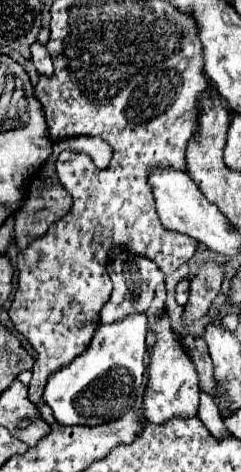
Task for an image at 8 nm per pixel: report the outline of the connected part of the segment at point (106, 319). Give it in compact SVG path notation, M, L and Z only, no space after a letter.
M126 258L126 260L114 260L110 268L112 268L110 278L114 282L114 290L108 304L104 304L100 310L100 322L112 324L112 322L120 322L128 318L130 314L146 312L154 298L156 286L164 280L164 274L156 268L156 264L152 264L152 260L148 258Z

